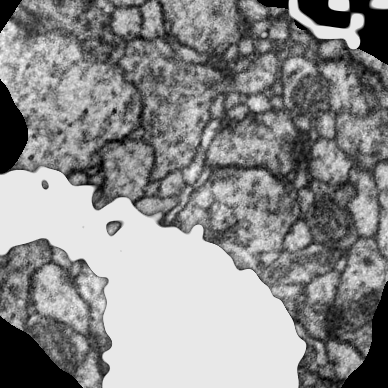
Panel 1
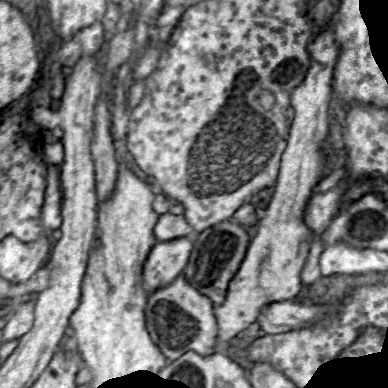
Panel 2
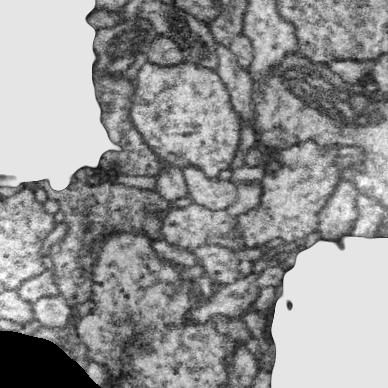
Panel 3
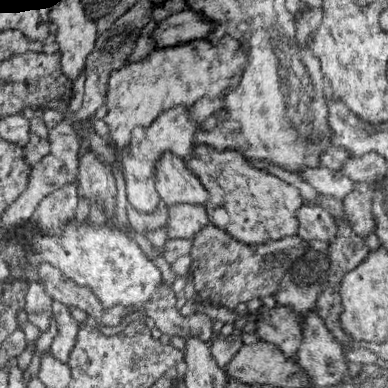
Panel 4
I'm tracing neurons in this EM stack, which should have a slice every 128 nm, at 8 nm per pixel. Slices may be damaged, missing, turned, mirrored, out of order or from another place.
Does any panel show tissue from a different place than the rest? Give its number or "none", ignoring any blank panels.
2

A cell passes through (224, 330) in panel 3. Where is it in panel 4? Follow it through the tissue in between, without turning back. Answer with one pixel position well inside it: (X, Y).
(36, 151)

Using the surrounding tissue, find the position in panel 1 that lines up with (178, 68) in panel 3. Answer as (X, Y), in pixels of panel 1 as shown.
(282, 238)

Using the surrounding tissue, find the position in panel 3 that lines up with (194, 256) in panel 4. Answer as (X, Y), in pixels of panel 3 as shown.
(127, 167)

